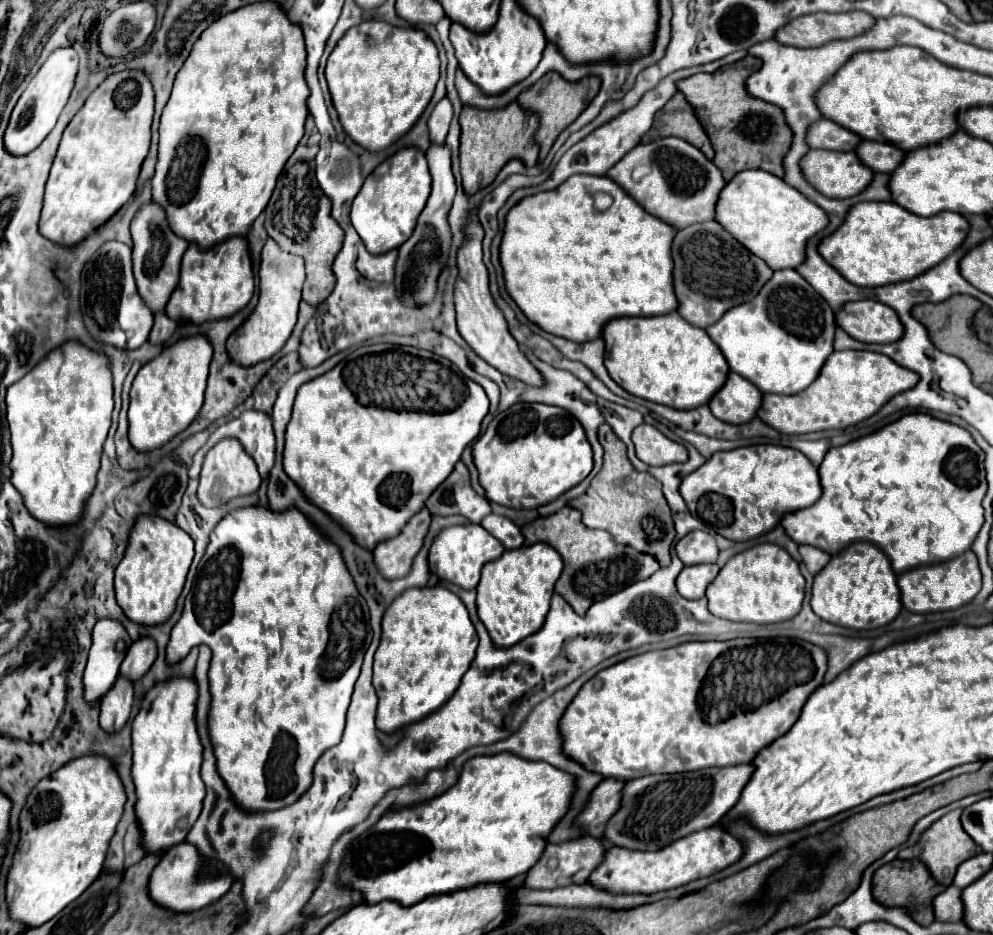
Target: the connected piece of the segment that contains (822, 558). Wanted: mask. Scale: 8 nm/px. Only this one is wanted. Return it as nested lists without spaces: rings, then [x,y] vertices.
[[[800,546],[798,550],[810,574],[818,574],[818,570],[822,570],[822,566],[826,566],[830,560],[830,554],[826,554],[824,550],[818,550],[816,546]]]

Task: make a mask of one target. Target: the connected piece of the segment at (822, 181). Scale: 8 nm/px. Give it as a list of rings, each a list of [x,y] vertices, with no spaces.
[[[810,150],[810,154],[802,158],[802,174],[828,198],[850,198],[860,194],[874,176],[854,152],[832,150]]]

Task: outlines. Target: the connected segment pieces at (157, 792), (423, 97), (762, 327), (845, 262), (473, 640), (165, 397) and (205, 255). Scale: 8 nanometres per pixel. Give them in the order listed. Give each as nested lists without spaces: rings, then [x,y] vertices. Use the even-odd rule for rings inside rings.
[[[174,676],[166,682],[158,682],[158,686],[152,686],[144,702],[140,706],[140,712],[136,714],[132,722],[132,750],[134,750],[134,764],[132,764],[132,778],[136,784],[136,816],[142,826],[142,844],[148,852],[164,850],[174,844],[184,842],[186,834],[192,830],[194,822],[198,820],[202,812],[202,800],[204,800],[204,782],[200,778],[200,764],[202,764],[202,742],[198,738],[198,726],[196,726],[196,700],[198,700],[198,686],[196,680],[190,676]]]
[[[366,20],[352,26],[332,50],[326,80],[346,134],[376,152],[404,136],[430,102],[440,76],[438,48],[424,30]]]
[[[776,270],[770,282],[766,282],[766,286],[762,286],[762,290],[750,302],[730,308],[714,326],[706,328],[708,336],[722,350],[732,372],[744,376],[762,392],[774,394],[798,394],[816,380],[822,364],[834,350],[834,330],[836,322],[832,308],[826,304],[826,300],[816,296],[814,288],[796,270]]]
[[[860,202],[858,206],[852,206],[848,210],[842,226],[838,226],[830,236],[820,240],[818,252],[850,284],[876,288],[876,286],[886,286],[920,276],[928,268],[936,266],[942,258],[946,258],[954,248],[958,248],[966,238],[966,232],[968,232],[968,222],[960,214],[946,212],[946,214],[934,214],[922,218],[922,216],[914,216],[908,210],[902,210],[894,202]]]
[[[408,588],[382,618],[382,640],[374,654],[374,688],[378,694],[378,730],[392,734],[414,724],[440,706],[460,686],[478,648],[478,636],[464,602],[448,588]]]
[[[206,336],[182,338],[148,360],[136,374],[130,390],[130,432],[128,438],[136,450],[154,450],[182,432],[198,414],[204,402],[212,346]]]
[[[232,238],[230,242],[220,242],[210,250],[198,250],[198,246],[188,246],[180,264],[180,282],[166,304],[166,314],[174,320],[206,322],[228,318],[248,304],[254,294],[254,272],[248,252],[246,238]]]

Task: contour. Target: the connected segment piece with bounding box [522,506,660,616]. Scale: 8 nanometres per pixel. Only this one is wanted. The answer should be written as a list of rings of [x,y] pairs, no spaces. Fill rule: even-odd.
[[[564,506],[560,512],[548,518],[536,518],[530,524],[522,526],[522,534],[528,544],[546,542],[558,550],[564,560],[564,572],[556,582],[556,592],[574,608],[576,614],[584,616],[586,610],[606,596],[620,592],[622,588],[650,578],[660,566],[650,554],[642,554],[630,546],[616,544],[606,530],[590,530],[582,524],[582,514],[570,506]]]

